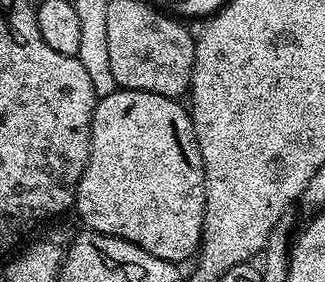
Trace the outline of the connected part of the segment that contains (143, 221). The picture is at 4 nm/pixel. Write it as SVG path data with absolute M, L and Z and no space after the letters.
M117 88L96 102L88 162L76 188L74 213L93 233L110 235L173 263L191 262L204 230L204 164L192 126L192 114L175 97Z

